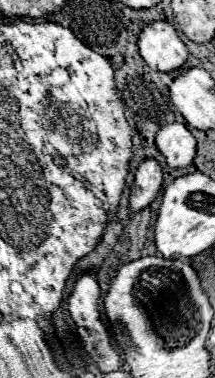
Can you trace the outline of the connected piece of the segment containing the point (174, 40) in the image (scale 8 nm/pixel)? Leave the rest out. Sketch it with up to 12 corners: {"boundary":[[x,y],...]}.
{"boundary":[[168,21],[146,25],[138,37],[150,69],[170,73],[188,49]]}

